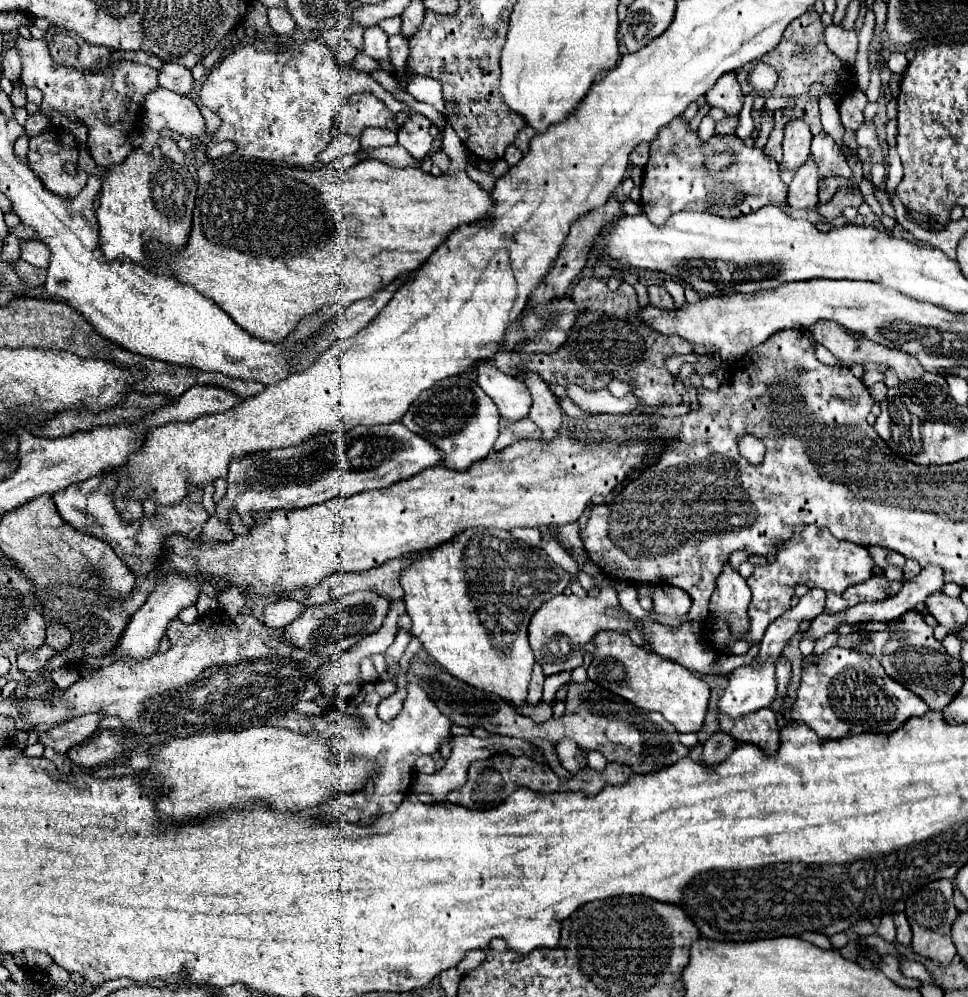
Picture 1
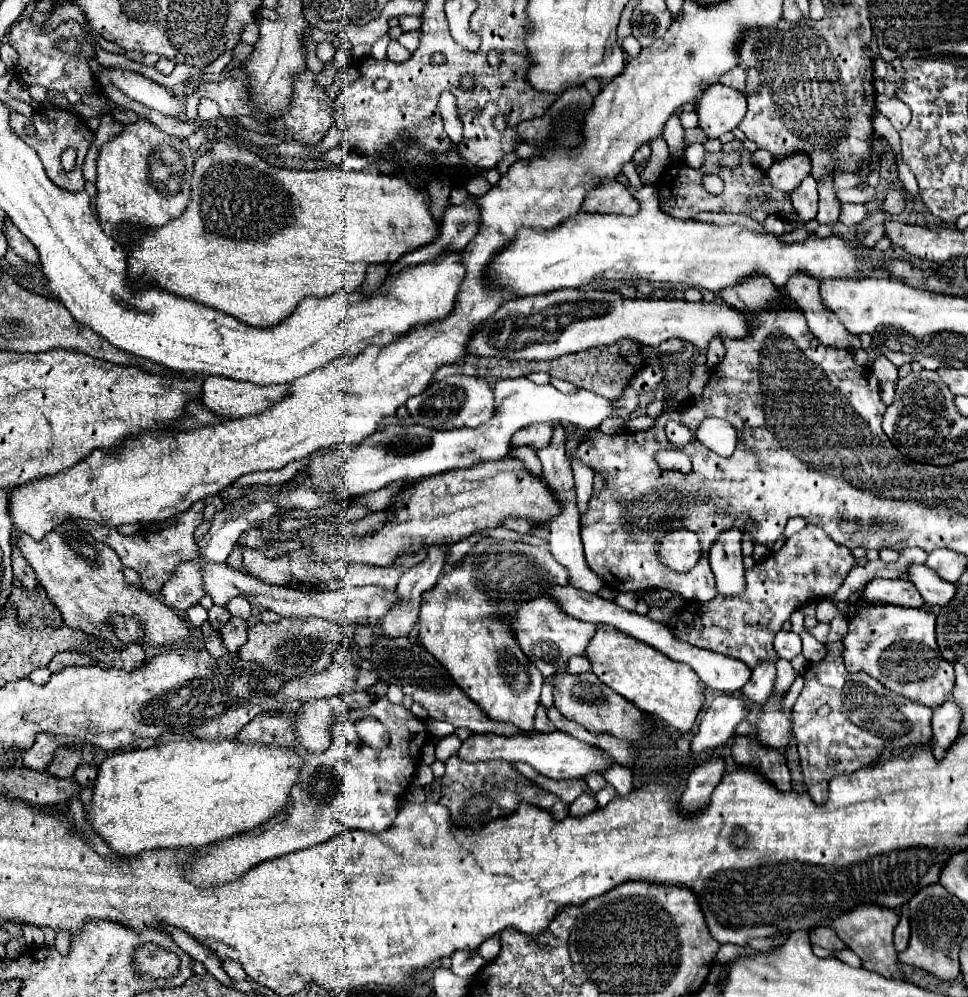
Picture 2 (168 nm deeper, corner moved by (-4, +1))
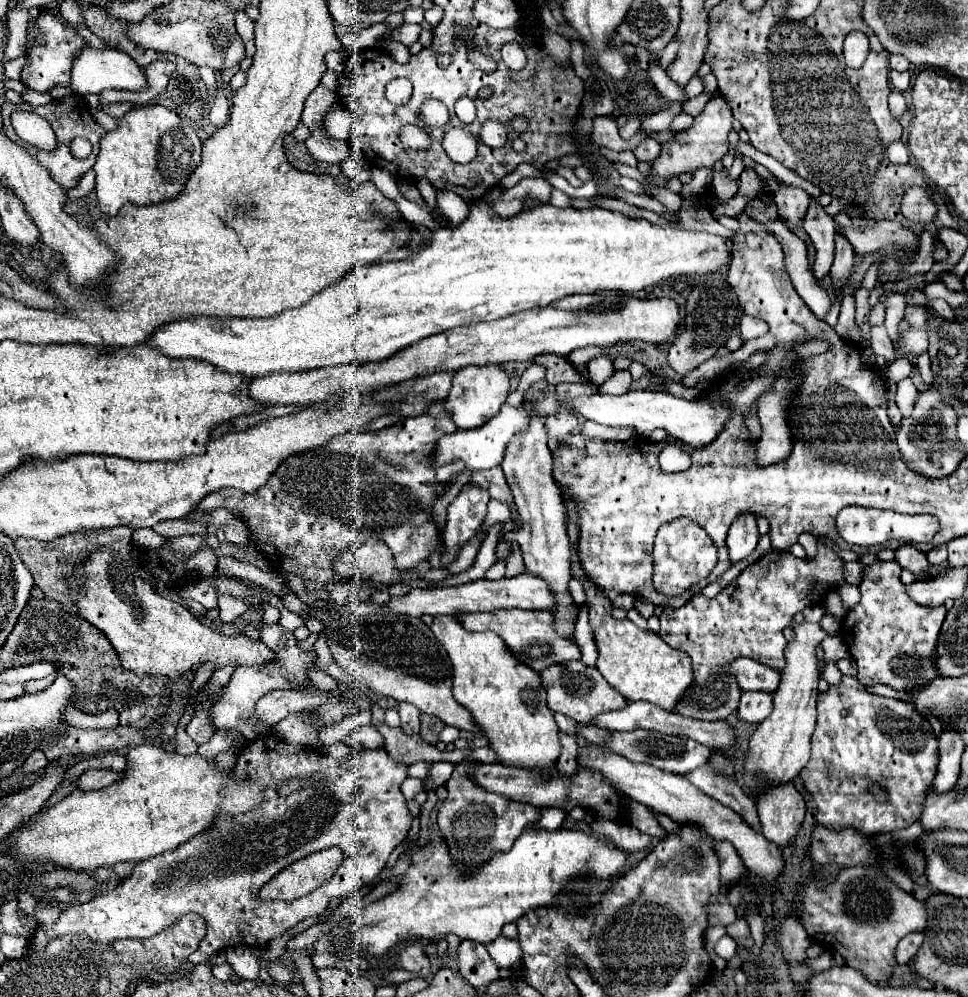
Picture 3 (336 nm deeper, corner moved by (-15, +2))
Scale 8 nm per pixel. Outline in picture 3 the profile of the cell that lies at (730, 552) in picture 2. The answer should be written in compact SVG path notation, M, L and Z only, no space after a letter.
M739 514L735 522L729 528L727 534L727 548L731 562L737 564L739 560L747 558L759 540L759 530L757 530L757 516L755 514Z

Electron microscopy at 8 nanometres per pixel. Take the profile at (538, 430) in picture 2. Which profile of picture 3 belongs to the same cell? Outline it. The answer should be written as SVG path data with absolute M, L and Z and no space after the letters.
M561 410L559 414L553 414L551 418L547 418L545 426L547 426L549 436L561 440L561 438L565 438L567 434L571 434L579 426L579 420L569 410Z

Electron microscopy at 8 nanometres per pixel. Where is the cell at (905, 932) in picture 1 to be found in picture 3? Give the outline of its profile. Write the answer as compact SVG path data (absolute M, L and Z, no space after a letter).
M917 932L917 934L907 934L899 944L897 944L897 950L895 950L895 960L897 964L907 964L919 950L919 946L923 944L923 934Z

